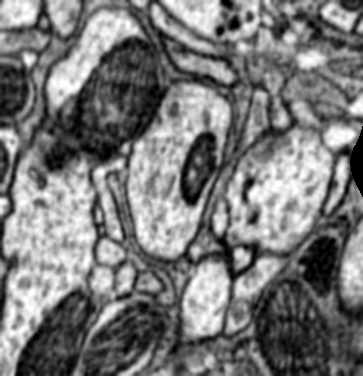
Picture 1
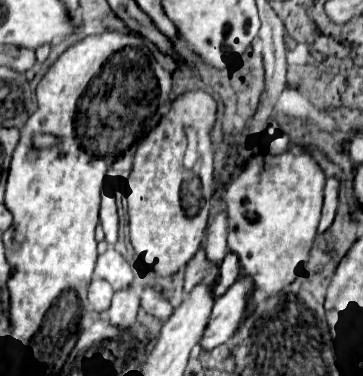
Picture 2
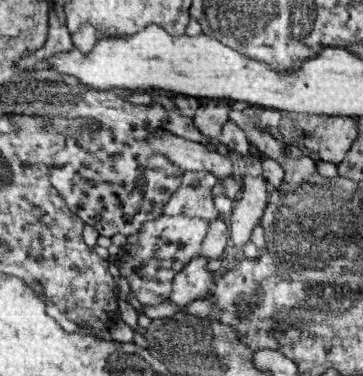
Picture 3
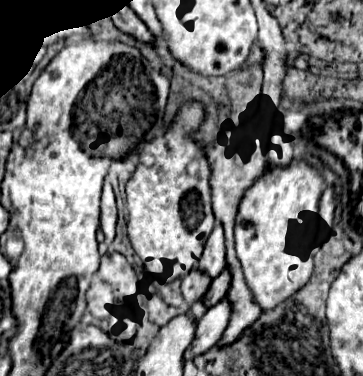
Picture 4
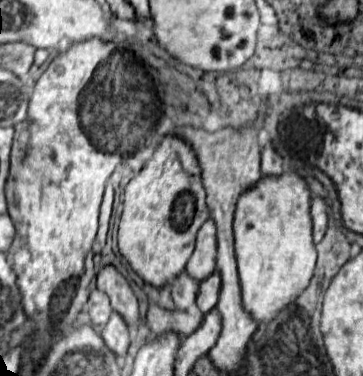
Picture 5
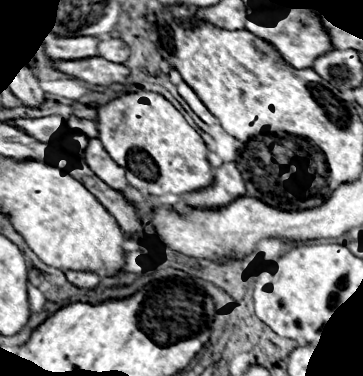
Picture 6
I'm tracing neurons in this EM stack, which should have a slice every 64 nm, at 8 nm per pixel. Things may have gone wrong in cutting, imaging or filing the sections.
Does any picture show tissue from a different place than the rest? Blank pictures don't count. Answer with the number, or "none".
3

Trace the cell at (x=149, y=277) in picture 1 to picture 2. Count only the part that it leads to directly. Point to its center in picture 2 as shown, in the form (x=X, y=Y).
(x=154, y=303)

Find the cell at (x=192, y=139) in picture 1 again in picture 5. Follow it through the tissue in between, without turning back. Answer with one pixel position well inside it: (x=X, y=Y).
(x=145, y=236)

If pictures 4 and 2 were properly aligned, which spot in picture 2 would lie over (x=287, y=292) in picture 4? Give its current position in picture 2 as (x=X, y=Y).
(x=286, y=289)

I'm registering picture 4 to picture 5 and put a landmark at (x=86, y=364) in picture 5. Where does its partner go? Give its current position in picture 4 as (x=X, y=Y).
(x=86, y=365)

